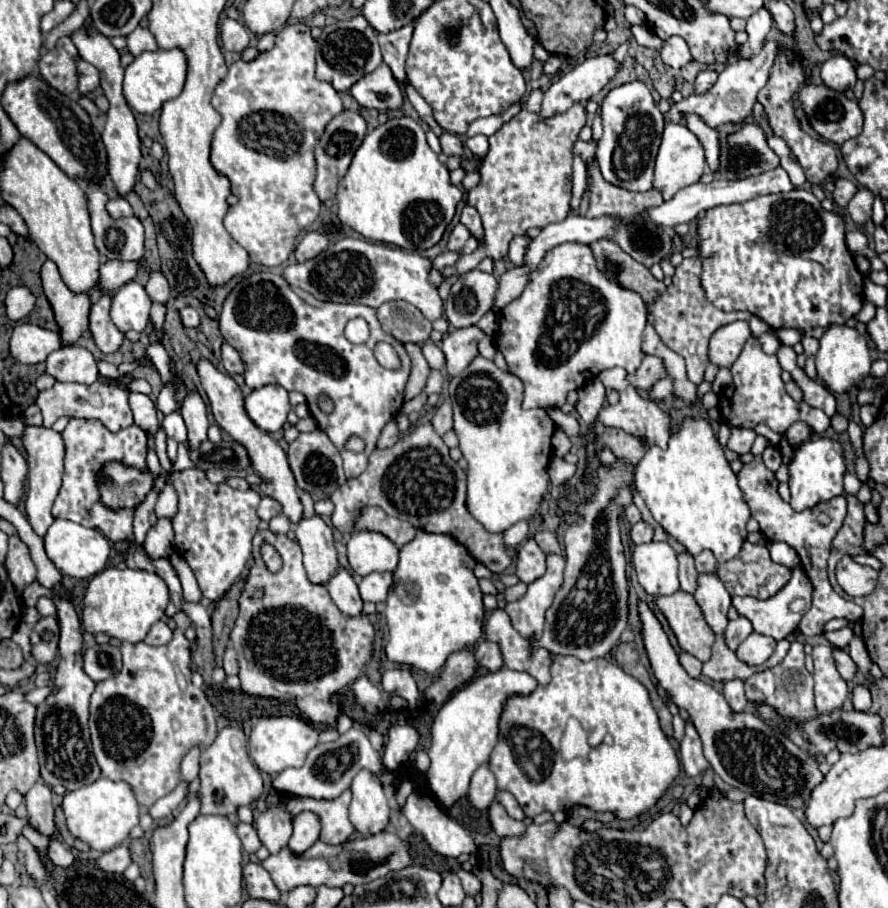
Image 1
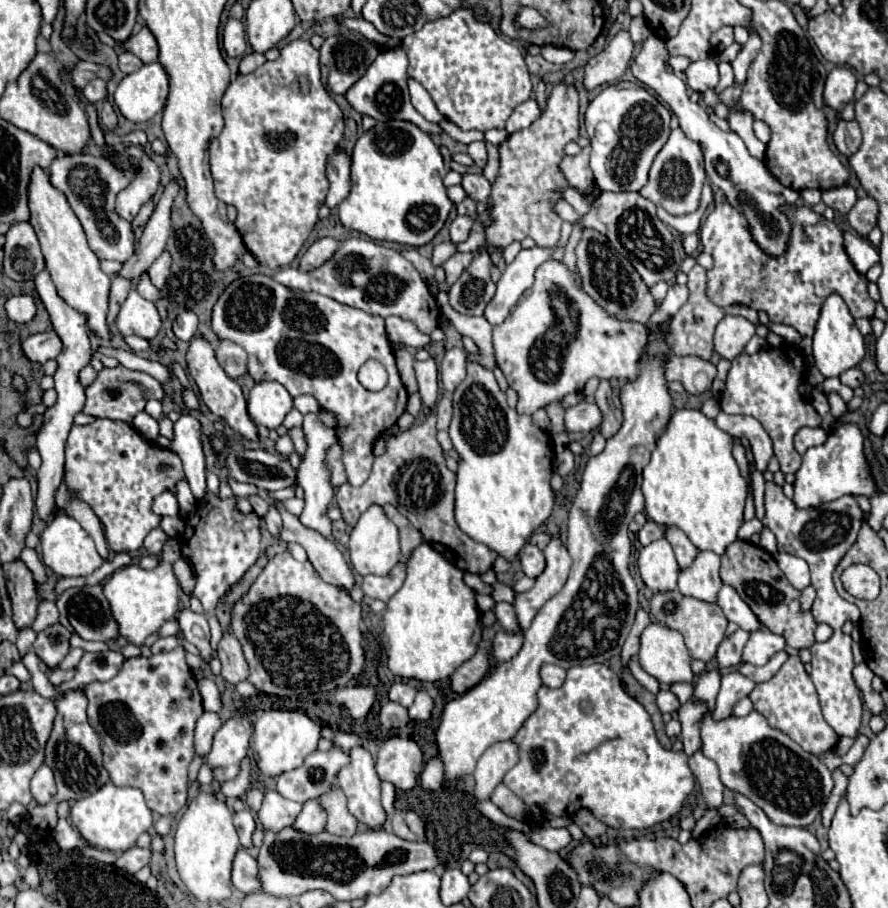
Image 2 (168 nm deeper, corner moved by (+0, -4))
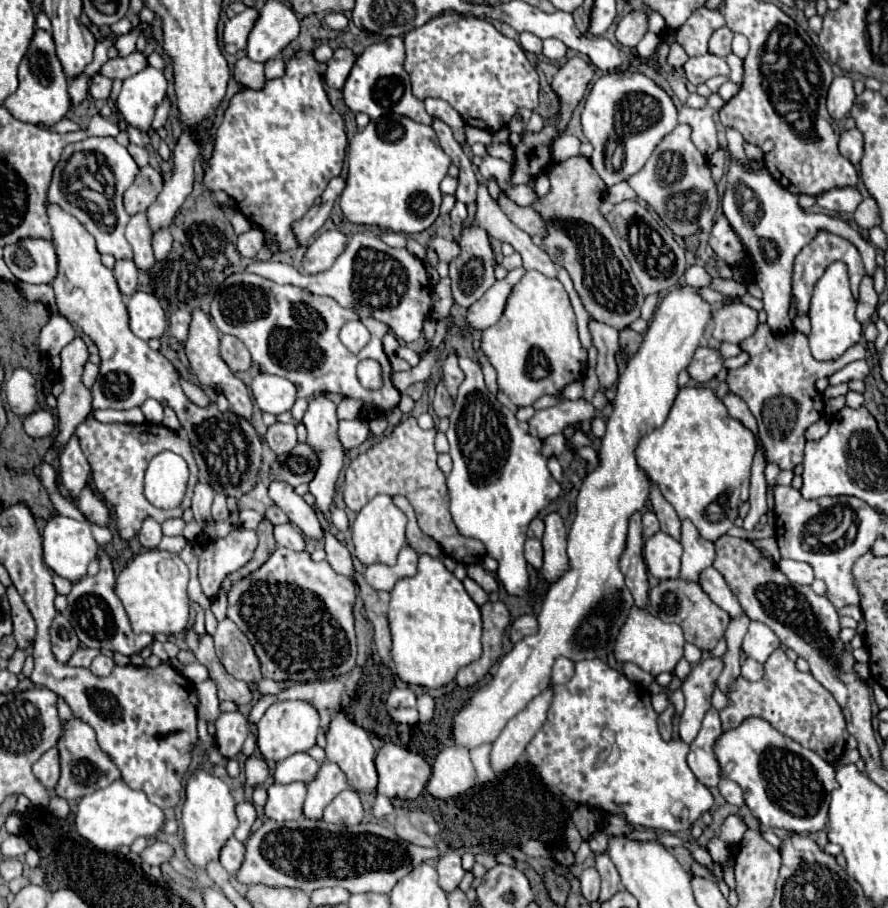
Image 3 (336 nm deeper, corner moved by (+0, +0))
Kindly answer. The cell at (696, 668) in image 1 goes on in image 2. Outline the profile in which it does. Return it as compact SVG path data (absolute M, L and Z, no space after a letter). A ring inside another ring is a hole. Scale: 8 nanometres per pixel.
M649 624L641 632L639 642L641 668L657 682L691 682L691 656L683 642L683 636L663 624Z

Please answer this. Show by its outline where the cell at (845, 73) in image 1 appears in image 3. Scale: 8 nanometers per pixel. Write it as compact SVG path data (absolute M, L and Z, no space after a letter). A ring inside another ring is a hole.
M835 76L829 86L827 96L827 110L831 118L845 118L853 106L855 92L853 92L853 80L849 76Z

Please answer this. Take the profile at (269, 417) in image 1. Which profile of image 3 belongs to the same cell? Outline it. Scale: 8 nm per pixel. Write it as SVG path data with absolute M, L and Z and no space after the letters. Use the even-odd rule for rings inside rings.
M273 374L255 376L251 390L253 390L255 402L261 408L261 412L269 412L275 416L291 410L297 398L295 386L289 380L281 376L273 376Z

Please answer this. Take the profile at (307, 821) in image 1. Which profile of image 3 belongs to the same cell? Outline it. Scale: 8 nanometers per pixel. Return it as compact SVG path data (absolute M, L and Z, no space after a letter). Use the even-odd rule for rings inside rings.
M323 762L319 776L307 786L307 798L303 804L303 816L311 820L321 820L325 806L341 792L351 788L333 762Z

